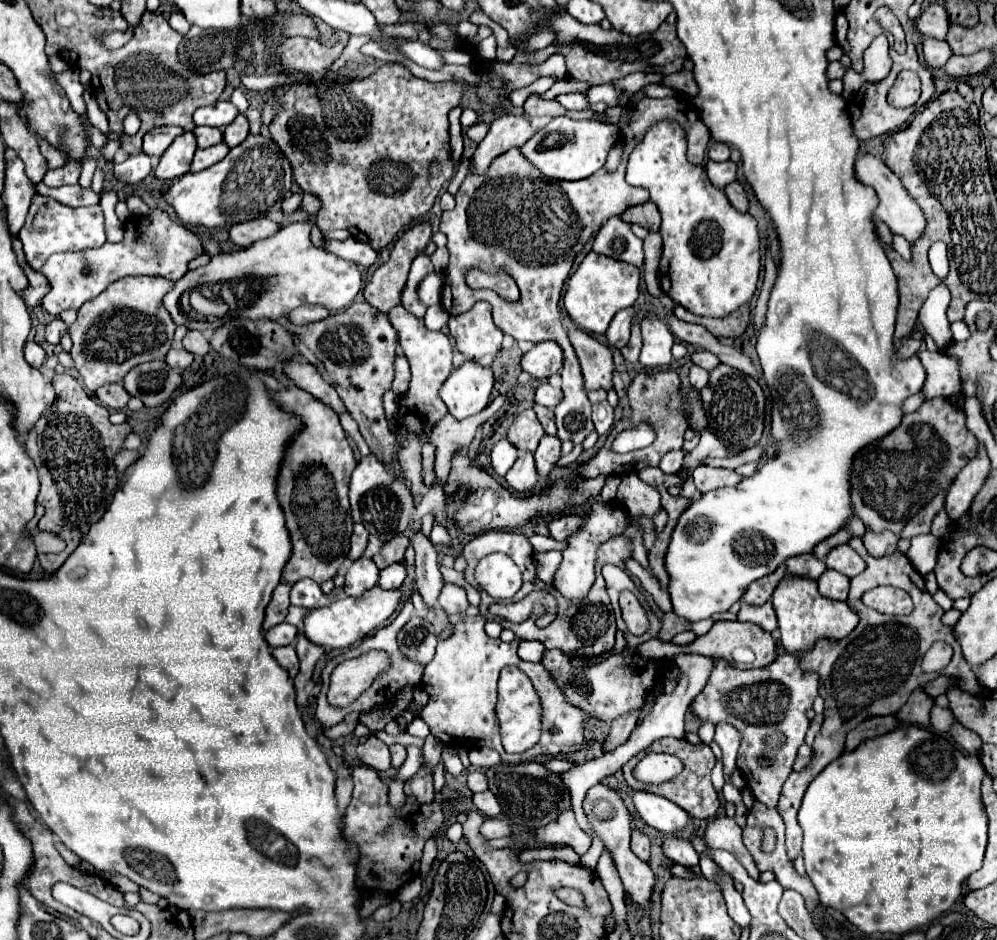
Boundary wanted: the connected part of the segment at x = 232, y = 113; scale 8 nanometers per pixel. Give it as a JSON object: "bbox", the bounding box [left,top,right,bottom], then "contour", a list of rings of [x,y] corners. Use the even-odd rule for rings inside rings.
{"bbox":[193,102,237,128],"contour":[[[217,102],[213,106],[203,106],[197,108],[193,120],[197,126],[217,126],[223,128],[227,124],[231,124],[237,116],[237,108],[231,102]]]}

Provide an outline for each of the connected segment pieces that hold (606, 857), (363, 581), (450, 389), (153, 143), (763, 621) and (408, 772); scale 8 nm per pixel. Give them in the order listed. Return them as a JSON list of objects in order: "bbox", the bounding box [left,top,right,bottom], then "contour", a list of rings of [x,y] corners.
[{"bbox":[595,850,627,922],"contour":[[[603,850],[599,862],[597,862],[597,868],[595,868],[597,876],[601,878],[607,894],[609,894],[609,900],[613,904],[613,912],[615,912],[615,920],[621,922],[627,918],[627,910],[625,910],[625,890],[623,890],[623,884],[619,880],[619,874],[617,874],[617,868],[613,864],[613,858],[607,850]]]},{"bbox":[343,558,379,596],"contour":[[[359,558],[353,562],[345,584],[343,584],[343,592],[347,596],[361,596],[363,592],[371,590],[379,580],[379,568],[371,558]]]},{"bbox":[441,362,493,420],"contour":[[[465,362],[461,368],[455,368],[451,376],[441,386],[441,400],[447,404],[449,414],[453,414],[457,420],[469,418],[473,414],[479,414],[489,404],[489,394],[493,388],[493,372],[491,368],[483,368],[475,362]]]},{"bbox":[143,126,183,156],"contour":[[[161,126],[153,132],[149,132],[147,136],[143,136],[143,152],[149,156],[161,156],[171,142],[175,140],[175,136],[179,136],[183,130],[177,126]]]},{"bbox":[737,602,777,632],"contour":[[[771,602],[763,604],[763,606],[749,606],[749,604],[741,604],[741,610],[737,614],[739,622],[753,622],[769,632],[773,632],[777,628],[777,618],[775,618],[775,610],[771,606]]]},{"bbox":[397,746,421,782],"contour":[[[407,746],[407,760],[405,760],[405,764],[397,770],[397,778],[399,780],[403,780],[403,782],[407,782],[419,768],[421,768],[421,746]]]}]

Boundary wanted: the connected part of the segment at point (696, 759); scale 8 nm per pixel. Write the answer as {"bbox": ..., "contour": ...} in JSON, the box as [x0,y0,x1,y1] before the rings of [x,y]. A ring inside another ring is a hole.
{"bbox":[623,738,719,818],"contour":[[[661,738],[661,740],[655,740],[648,750],[639,752],[637,756],[633,756],[629,762],[623,766],[623,776],[627,780],[627,784],[633,788],[633,790],[647,790],[647,792],[653,792],[653,794],[659,794],[659,796],[665,796],[669,798],[671,802],[675,802],[677,806],[681,806],[689,816],[693,818],[715,818],[717,816],[717,810],[719,810],[719,798],[717,798],[717,792],[711,784],[711,768],[715,766],[715,756],[711,752],[709,746],[705,744],[699,744],[699,746],[693,746],[689,744],[687,740],[677,740],[677,738]],[[648,752],[663,752],[665,754],[672,754],[677,756],[681,762],[683,762],[683,770],[681,774],[677,774],[675,778],[663,782],[663,784],[643,784],[639,780],[635,780],[633,776],[633,768],[635,768],[637,762],[645,756]]]}

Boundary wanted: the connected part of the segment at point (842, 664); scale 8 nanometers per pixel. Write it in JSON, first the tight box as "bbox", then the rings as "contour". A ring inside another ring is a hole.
{"bbox":[777,538,981,860],"contour":[[[851,538],[849,544],[867,564],[865,572],[851,578],[851,590],[847,598],[849,608],[855,610],[861,620],[847,638],[835,642],[819,640],[811,652],[801,656],[801,668],[819,674],[819,694],[825,700],[825,722],[815,738],[815,754],[813,754],[815,758],[811,758],[807,768],[803,768],[801,772],[793,772],[787,778],[777,806],[787,826],[787,852],[791,860],[797,858],[803,844],[803,832],[797,822],[797,810],[801,806],[803,794],[811,784],[811,780],[845,750],[845,736],[849,730],[853,730],[865,718],[871,718],[875,714],[887,716],[899,712],[915,688],[921,688],[923,684],[927,684],[929,680],[941,674],[953,678],[961,690],[973,696],[981,694],[981,686],[975,680],[975,672],[969,664],[965,664],[965,658],[961,656],[961,646],[957,644],[953,630],[941,622],[943,608],[935,604],[935,600],[925,588],[923,576],[911,566],[907,556],[901,552],[893,552],[893,556],[871,558],[861,538]],[[879,584],[899,584],[899,588],[909,592],[909,596],[913,598],[915,610],[909,616],[885,616],[867,608],[861,602],[861,596],[863,592],[871,590],[871,586],[879,586]],[[937,640],[951,644],[953,660],[949,662],[947,668],[943,668],[943,672],[925,674],[921,672],[921,658]]]}

